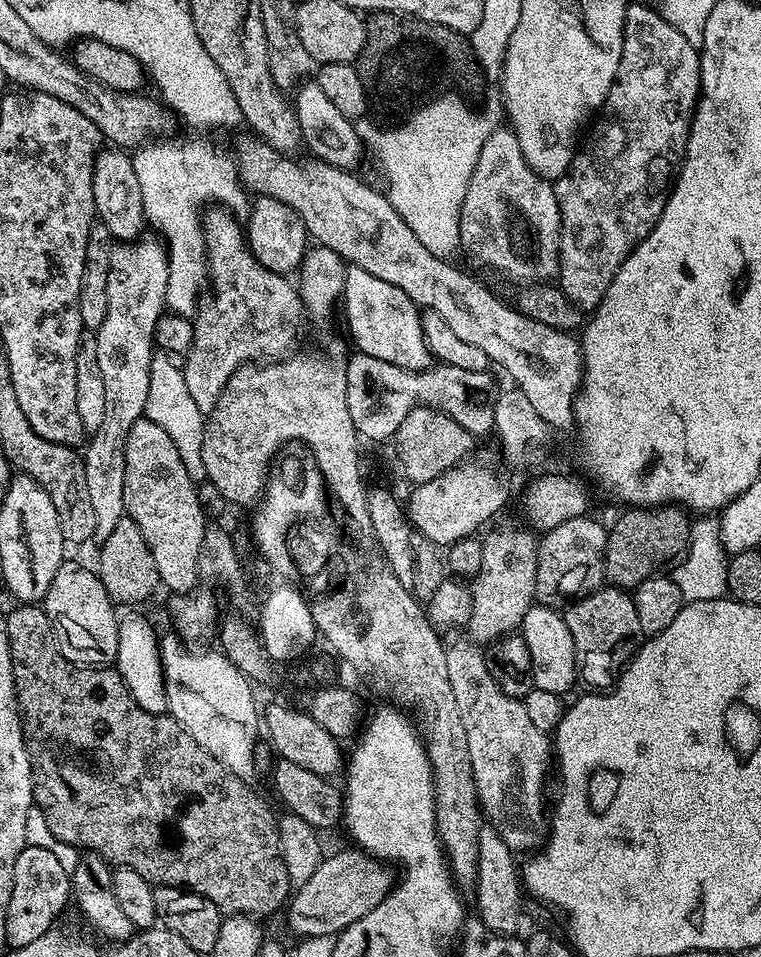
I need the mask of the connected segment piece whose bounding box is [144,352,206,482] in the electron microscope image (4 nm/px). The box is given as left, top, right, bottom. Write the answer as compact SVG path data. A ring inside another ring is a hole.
M153 353L151 360L150 391L147 394L145 417L157 422L158 426L166 430L170 438L174 439L175 446L186 463L187 473L192 480L197 482L206 478L204 462L204 438L206 418L203 412L198 410L194 398L187 389L183 369L167 353Z

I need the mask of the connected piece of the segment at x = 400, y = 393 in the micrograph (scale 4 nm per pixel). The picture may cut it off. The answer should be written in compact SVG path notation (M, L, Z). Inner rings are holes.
M353 351L351 355L344 364L347 374L346 402L351 421L363 439L389 441L395 437L409 411L419 406L444 412L473 437L493 433L496 425L494 406L498 395L493 373L465 370L449 364L436 364L420 372L406 371L404 367L393 366L365 352Z

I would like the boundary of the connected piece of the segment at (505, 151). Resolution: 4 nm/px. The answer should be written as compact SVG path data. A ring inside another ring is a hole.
M497 127L490 138L486 138L482 154L478 154L474 174L462 202L460 243L463 251L468 251L478 263L523 282L533 278L544 282L560 271L560 203L555 187L526 162L522 146L511 127ZM508 200L536 231L536 257L532 264L523 260L512 245L512 232L508 229Z

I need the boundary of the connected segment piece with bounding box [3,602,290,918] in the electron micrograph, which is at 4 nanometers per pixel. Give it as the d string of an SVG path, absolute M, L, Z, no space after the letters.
M24 602L16 607L20 608L14 609L12 613L7 613L3 617L12 659L16 705L20 711L20 725L32 767L32 798L35 807L42 809L46 814L46 822L49 823L54 836L62 838L62 842L70 842L70 846L75 848L98 853L103 860L108 861L109 865L138 870L138 874L142 874L142 878L146 878L153 886L182 888L205 896L224 914L261 918L260 916L268 916L279 908L281 911L289 899L290 885L280 853L278 816L277 813L272 813L271 806L251 788L253 785L238 774L226 770L226 766L222 766L222 762L218 762L218 758L214 758L214 754L210 754L207 748L198 746L198 742L190 738L187 730L174 717L163 712L142 710L142 706L134 702L126 682L115 667L75 664L72 660L67 660L62 654L50 618L43 607L32 602Z

